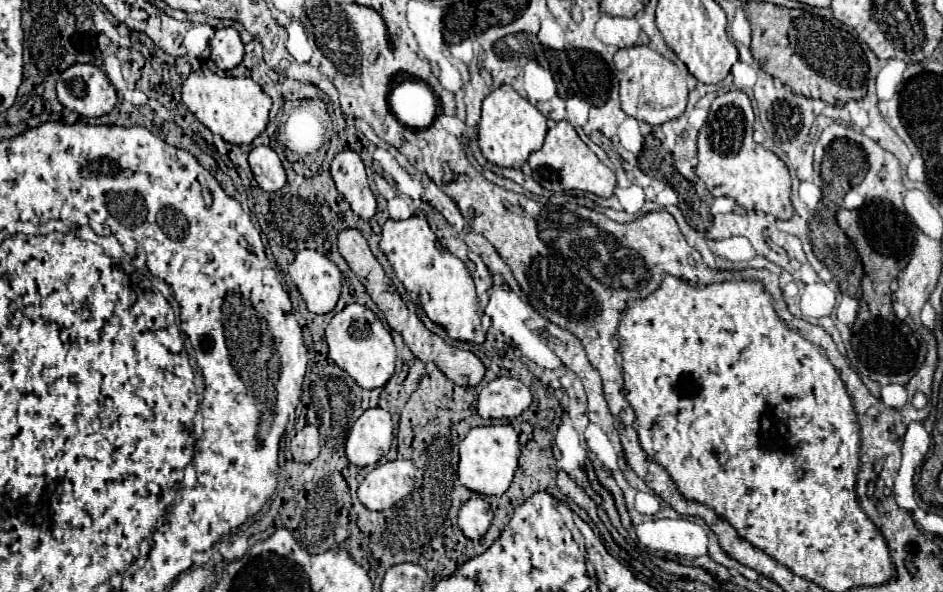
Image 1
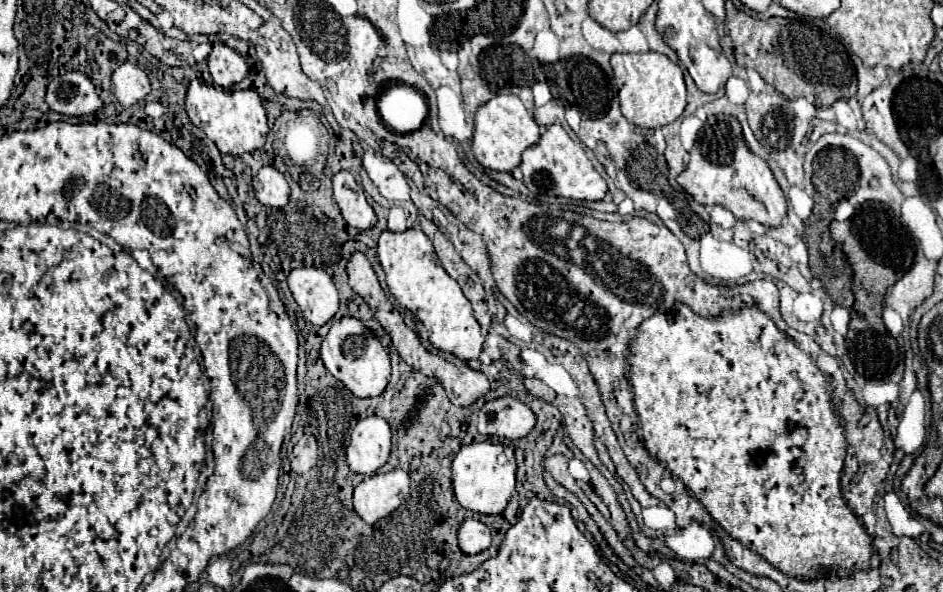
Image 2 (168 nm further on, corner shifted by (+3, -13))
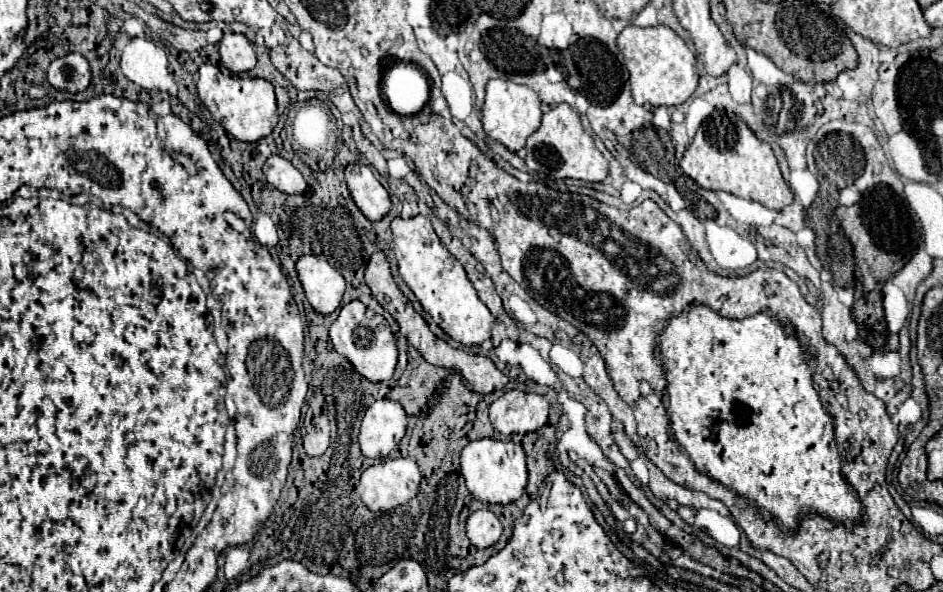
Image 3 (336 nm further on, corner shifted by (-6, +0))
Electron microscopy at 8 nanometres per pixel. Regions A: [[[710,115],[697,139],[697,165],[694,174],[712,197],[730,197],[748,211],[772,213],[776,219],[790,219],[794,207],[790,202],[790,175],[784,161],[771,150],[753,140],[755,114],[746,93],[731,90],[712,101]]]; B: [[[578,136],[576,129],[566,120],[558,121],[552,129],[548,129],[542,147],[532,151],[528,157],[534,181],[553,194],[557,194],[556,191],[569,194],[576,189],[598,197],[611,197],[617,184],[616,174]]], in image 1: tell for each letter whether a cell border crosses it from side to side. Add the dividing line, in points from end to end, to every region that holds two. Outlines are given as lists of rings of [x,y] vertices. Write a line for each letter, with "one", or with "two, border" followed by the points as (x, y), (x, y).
A: one
B: one

